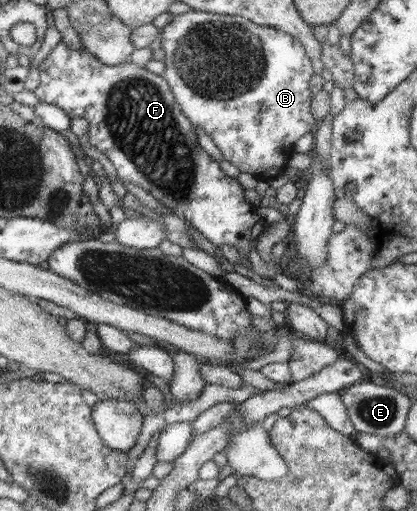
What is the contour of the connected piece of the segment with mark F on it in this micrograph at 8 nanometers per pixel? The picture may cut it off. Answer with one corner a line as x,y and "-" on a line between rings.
64,42
58,43
48,57
38,65
40,85
33,91
40,102
56,105
68,117
80,117
89,123
86,138
90,145
106,154
116,169
116,175
123,184
133,183
151,193
157,201
170,208
178,217
191,223
211,241
218,245
231,245
242,256
248,256
266,225
258,215
256,207
246,200
245,189
228,177
219,163
197,142
195,125
184,116
169,84
160,76
138,67
132,62
118,66
106,66
98,57
90,54
86,47
74,50

